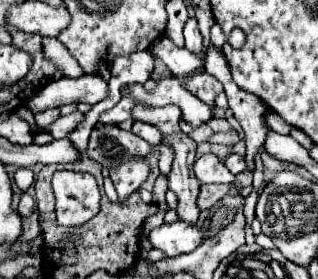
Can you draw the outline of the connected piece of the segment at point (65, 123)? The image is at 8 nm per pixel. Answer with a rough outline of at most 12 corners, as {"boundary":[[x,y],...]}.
{"boundary":[[75,111],[60,116],[46,130],[54,139],[65,138],[83,119]]}

